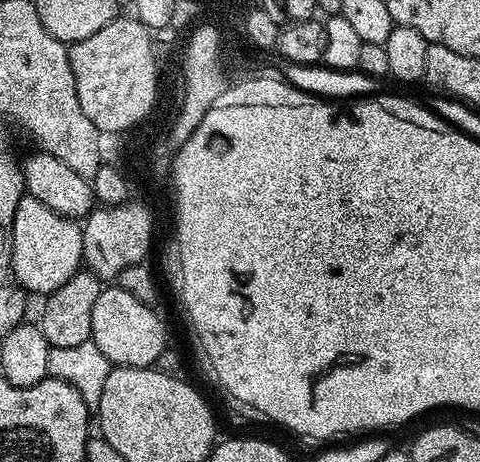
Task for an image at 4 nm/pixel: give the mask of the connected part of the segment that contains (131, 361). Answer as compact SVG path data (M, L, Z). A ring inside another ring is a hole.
M118 287L100 288L97 304L93 307L93 331L90 342L95 344L98 351L115 367L124 369L149 369L158 362L161 351L168 348L167 329L161 318L155 314L152 306L141 303L141 299L133 299L129 291Z

